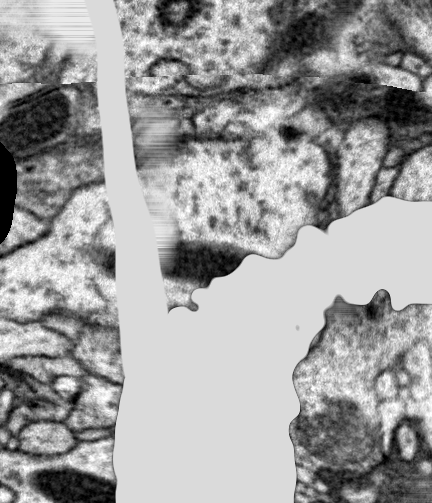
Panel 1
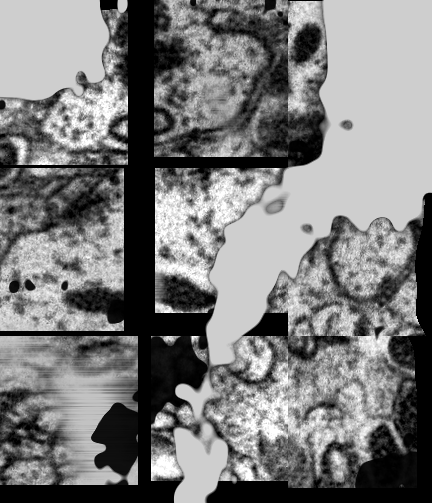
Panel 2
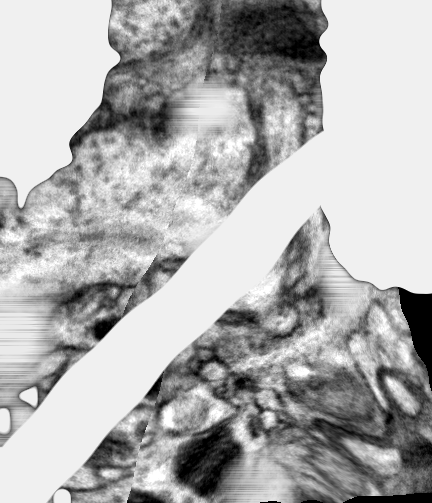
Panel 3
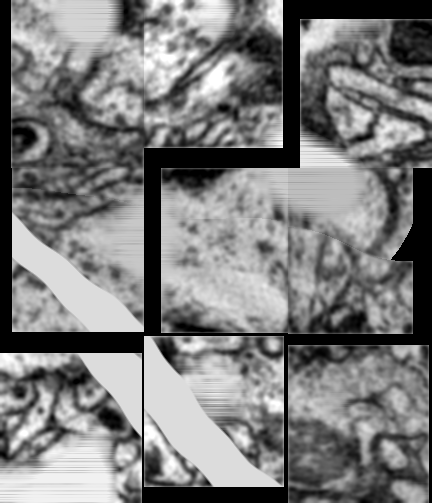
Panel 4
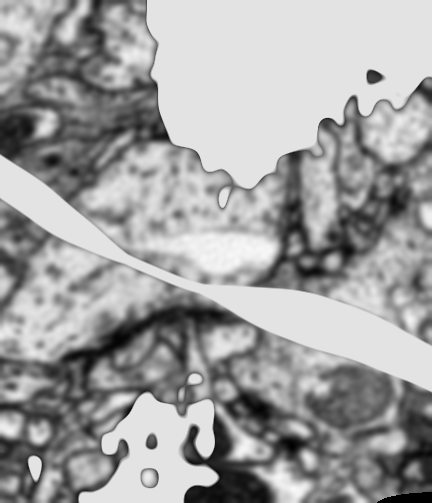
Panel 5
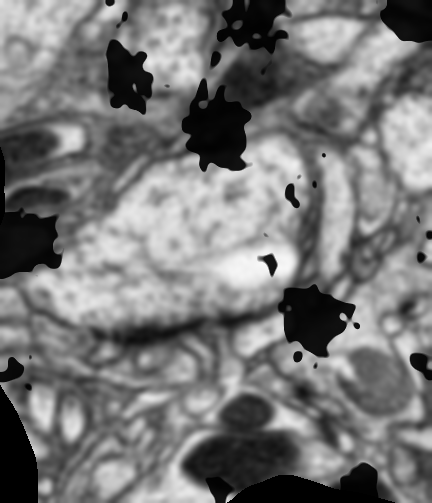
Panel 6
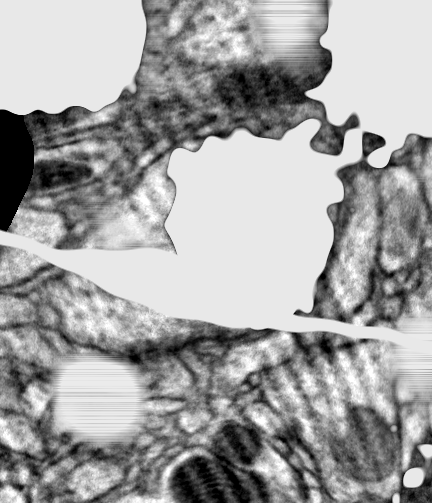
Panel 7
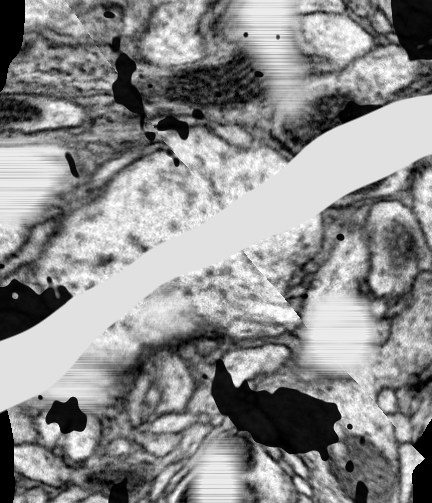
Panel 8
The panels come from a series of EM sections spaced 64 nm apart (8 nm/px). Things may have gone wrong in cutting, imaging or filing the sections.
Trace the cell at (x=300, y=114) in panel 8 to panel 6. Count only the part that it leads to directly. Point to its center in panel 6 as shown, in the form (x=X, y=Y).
(x=334, y=107)

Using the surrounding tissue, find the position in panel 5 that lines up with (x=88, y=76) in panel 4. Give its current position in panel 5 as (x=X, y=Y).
(x=80, y=53)

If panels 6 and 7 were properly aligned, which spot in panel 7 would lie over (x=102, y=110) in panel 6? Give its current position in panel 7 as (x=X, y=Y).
(x=144, y=82)

